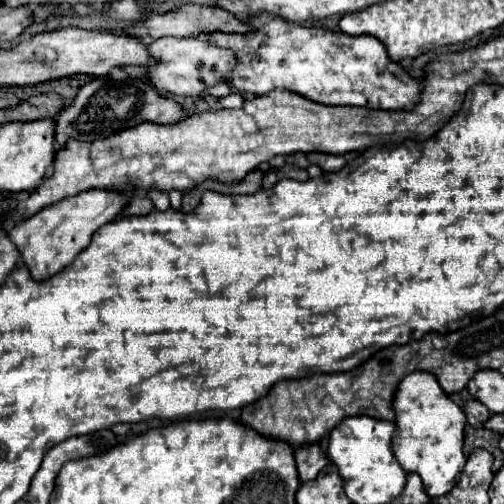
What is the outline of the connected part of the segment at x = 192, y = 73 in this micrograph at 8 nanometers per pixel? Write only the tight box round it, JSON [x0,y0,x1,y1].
[148,37,238,95]

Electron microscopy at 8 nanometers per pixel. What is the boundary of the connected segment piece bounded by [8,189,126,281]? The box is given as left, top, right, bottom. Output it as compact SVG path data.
M92 189L92 193L80 193L80 197L68 197L68 201L48 205L48 209L42 209L40 213L14 225L8 237L18 247L22 263L28 267L32 279L46 281L68 267L76 255L86 249L94 231L118 217L124 203L126 197L120 193L104 193L100 189Z

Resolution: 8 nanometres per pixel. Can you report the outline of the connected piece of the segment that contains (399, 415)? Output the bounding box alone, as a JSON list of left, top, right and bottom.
[394,371,466,497]

